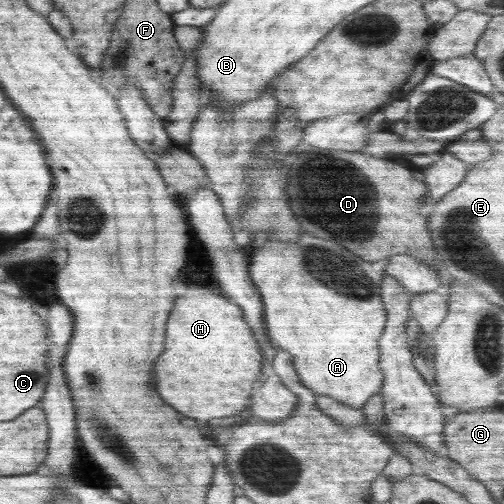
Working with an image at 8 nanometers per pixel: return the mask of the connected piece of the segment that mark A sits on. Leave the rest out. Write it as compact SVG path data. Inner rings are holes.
M306 232L294 244L268 240L250 258L250 276L262 300L268 336L278 344L278 348L293 356L299 379L314 394L332 397L361 410L372 395L380 393L384 373L378 370L379 338L387 319L380 292L387 265L387 260L364 262L340 247L336 240L320 240Z

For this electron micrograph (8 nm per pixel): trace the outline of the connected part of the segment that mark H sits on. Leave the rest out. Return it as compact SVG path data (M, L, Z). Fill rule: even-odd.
M189 283L188 292L186 292L184 296L180 296L180 298L176 298L174 308L172 308L170 313L170 318L168 318L168 322L166 322L166 344L164 344L162 356L160 356L160 358L156 357L156 364L154 364L154 376L156 376L156 378L153 378L153 380L156 380L156 390L160 392L160 398L162 398L165 404L170 404L170 406L174 407L180 414L196 419L204 426L209 425L215 419L223 419L224 417L234 416L238 413L245 414L245 416L248 415L252 391L264 380L264 377L262 377L264 358L259 349L261 346L258 346L257 340L252 334L252 330L248 328L248 324L242 320L242 314L243 310L240 310L240 306L225 299L217 290L199 286L198 284L194 285L193 283Z

